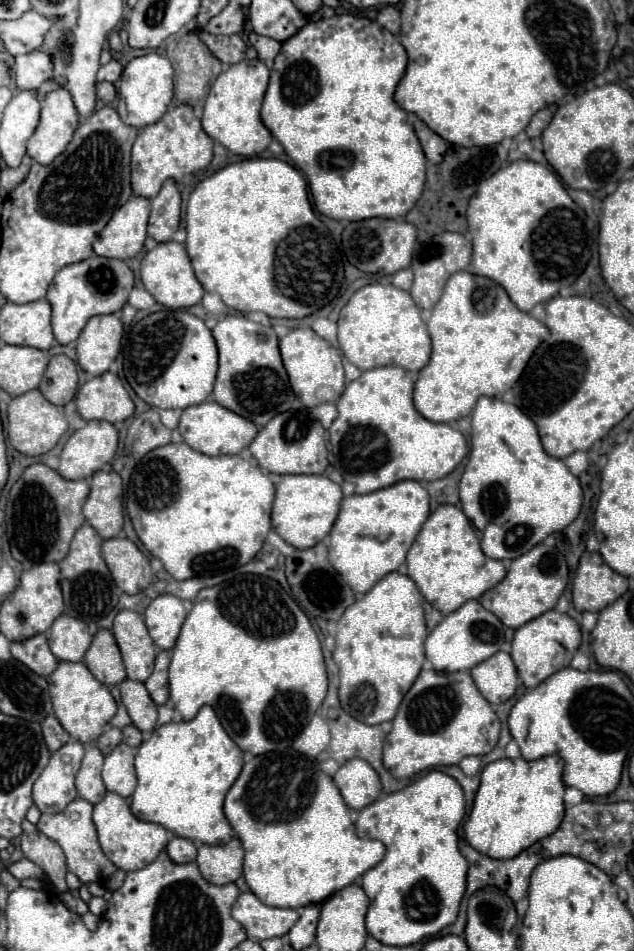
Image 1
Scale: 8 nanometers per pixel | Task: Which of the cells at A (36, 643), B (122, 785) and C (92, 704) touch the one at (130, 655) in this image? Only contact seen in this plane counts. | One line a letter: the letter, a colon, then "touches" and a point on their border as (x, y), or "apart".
A: apart
B: apart
C: apart

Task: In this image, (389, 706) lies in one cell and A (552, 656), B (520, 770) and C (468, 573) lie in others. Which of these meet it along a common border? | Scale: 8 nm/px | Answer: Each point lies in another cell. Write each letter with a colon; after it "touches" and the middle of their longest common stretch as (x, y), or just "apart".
A: apart
B: apart
C: touches (421, 594)

